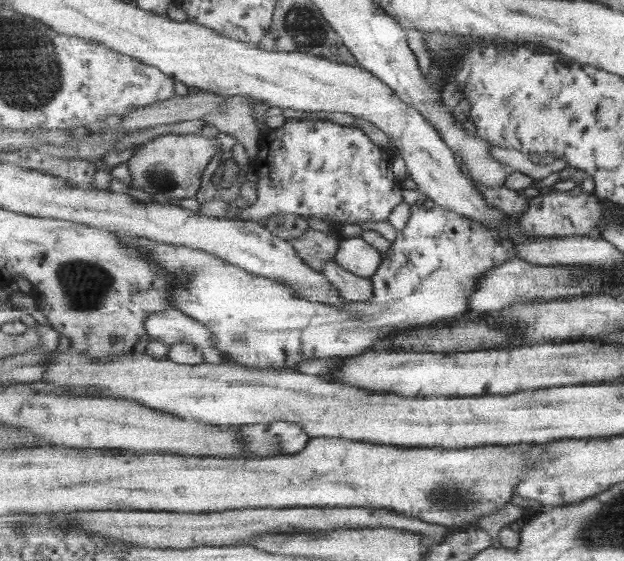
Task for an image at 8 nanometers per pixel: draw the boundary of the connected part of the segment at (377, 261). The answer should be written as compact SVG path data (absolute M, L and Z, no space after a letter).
M361 237L343 238L335 256L335 260L343 268L363 278L372 278L379 270L383 259L383 253Z

